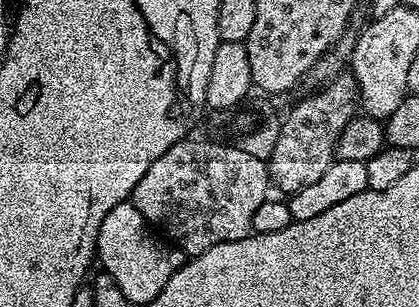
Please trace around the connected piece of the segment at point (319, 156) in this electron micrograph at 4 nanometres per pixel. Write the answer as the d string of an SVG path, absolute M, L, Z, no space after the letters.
M335 74L327 82L324 88L317 89L308 100L297 101L291 113L282 117L280 136L267 161L267 171L271 174L272 185L276 189L279 187L283 194L313 186L313 182L317 182L317 178L329 170L329 166L337 159L335 143L339 141L341 130L357 115L359 87L355 77Z

